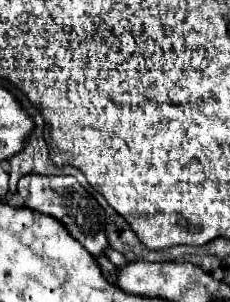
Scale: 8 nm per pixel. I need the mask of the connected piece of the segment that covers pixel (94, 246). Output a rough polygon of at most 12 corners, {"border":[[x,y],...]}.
{"border":[[26,174],[24,206],[104,254],[104,210],[74,176]]}

